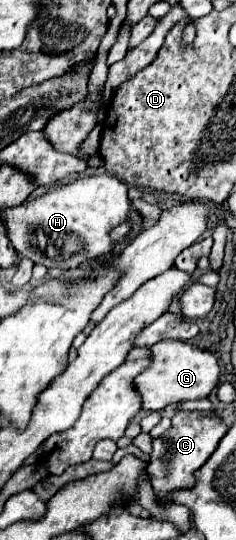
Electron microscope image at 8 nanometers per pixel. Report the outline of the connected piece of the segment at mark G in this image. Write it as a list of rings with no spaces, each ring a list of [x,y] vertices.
[[[163,340],[151,348],[153,364],[137,376],[137,390],[143,398],[145,410],[161,410],[167,404],[177,404],[181,400],[207,398],[219,386],[219,362],[209,350],[201,350],[191,342]]]

